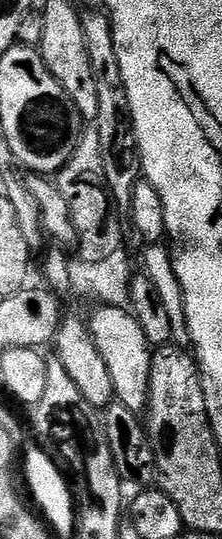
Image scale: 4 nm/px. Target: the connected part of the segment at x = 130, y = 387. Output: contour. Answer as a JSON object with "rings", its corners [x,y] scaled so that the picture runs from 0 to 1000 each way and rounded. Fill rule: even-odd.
{"rings":[[[450,564],[446,575],[401,588],[401,609],[419,622],[419,636],[473,666],[473,681],[491,685],[491,703],[509,707],[514,742],[581,757],[613,768],[640,768],[662,757],[662,718],[680,686],[689,644],[662,635],[653,614],[608,583],[577,573]]]}

